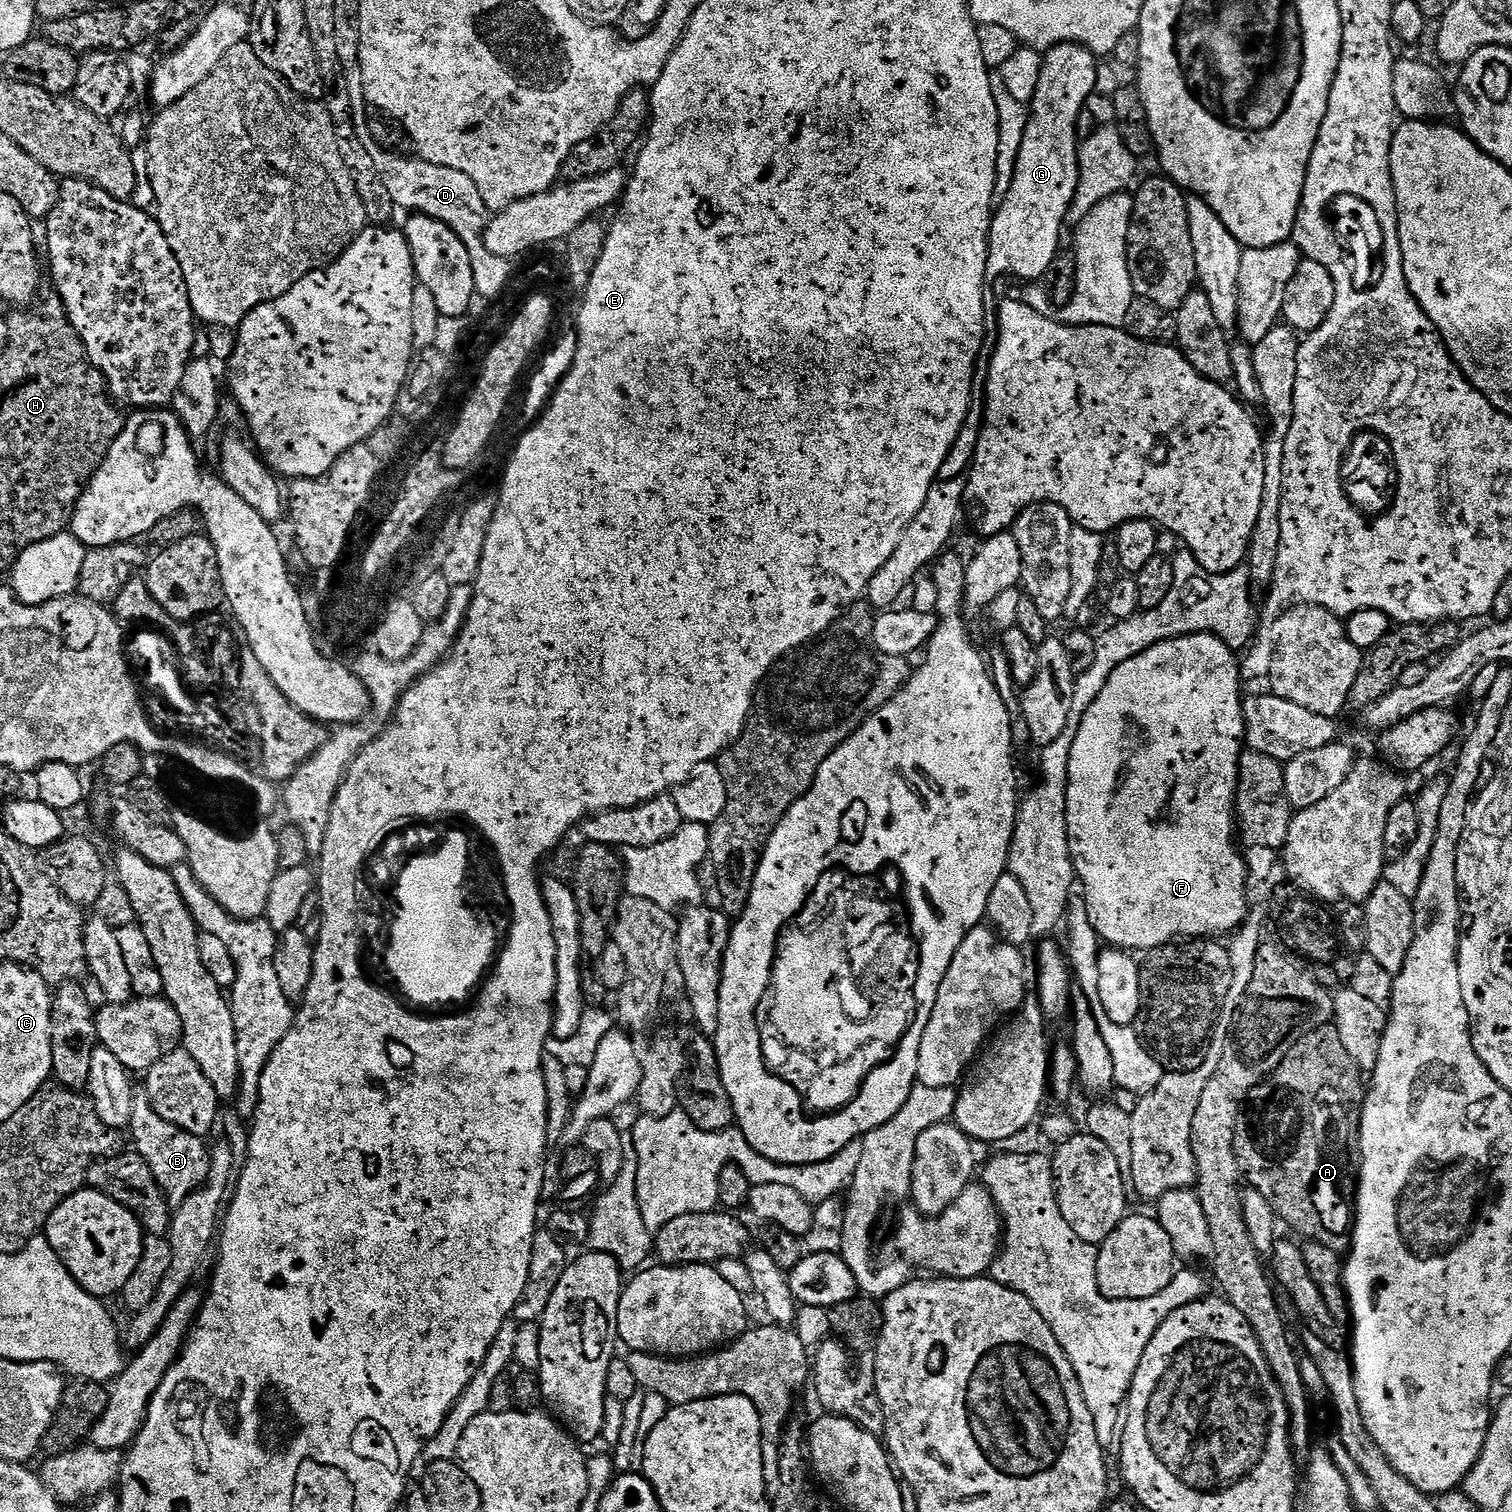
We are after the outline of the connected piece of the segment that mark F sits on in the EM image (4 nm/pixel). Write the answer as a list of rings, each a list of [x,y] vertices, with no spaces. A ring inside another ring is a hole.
[[[1208,632],[1155,644],[1153,648],[1130,658],[1130,662],[1122,662],[1122,666],[1118,666],[1118,670],[1110,674],[1106,686],[1102,686],[1102,694],[1094,698],[1090,710],[1086,710],[1082,718],[1082,726],[1078,726],[1074,746],[1070,746],[1066,786],[1066,830],[1076,879],[1079,887],[1084,887],[1082,897],[1088,907],[1090,923],[1105,945],[1121,950],[1151,950],[1181,938],[1220,938],[1223,932],[1235,932],[1250,911],[1250,883],[1245,857],[1234,843],[1234,837],[1237,835],[1236,783],[1240,781],[1240,753],[1242,741],[1245,739],[1240,668],[1236,665],[1236,656],[1237,653],[1233,649]]]

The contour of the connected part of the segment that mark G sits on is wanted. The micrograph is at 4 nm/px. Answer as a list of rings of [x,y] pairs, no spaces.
[[[1056,44],[1052,48],[1047,49],[1043,53],[1041,62],[1041,74],[1038,79],[1038,88],[1034,91],[1034,96],[1028,108],[1028,121],[1026,122],[1026,130],[1022,134],[1022,146],[1018,150],[1018,158],[1014,166],[1014,182],[1010,182],[1010,194],[1006,194],[1006,202],[1002,202],[1002,206],[998,206],[992,213],[992,231],[990,233],[990,263],[988,265],[989,277],[995,278],[1003,272],[1008,272],[1012,268],[1012,228],[1020,231],[1020,256],[1024,261],[1020,264],[1020,272],[1024,276],[1043,277],[1046,266],[1050,266],[1050,262],[1056,257],[1057,252],[1061,251],[1060,244],[1060,228],[1065,227],[1064,219],[1070,210],[1070,202],[1074,198],[1074,194],[1078,190],[1078,118],[1085,112],[1085,104],[1090,97],[1090,92],[1094,89],[1095,74],[1098,67],[1098,57],[1095,52],[1084,47],[1082,44]]]

